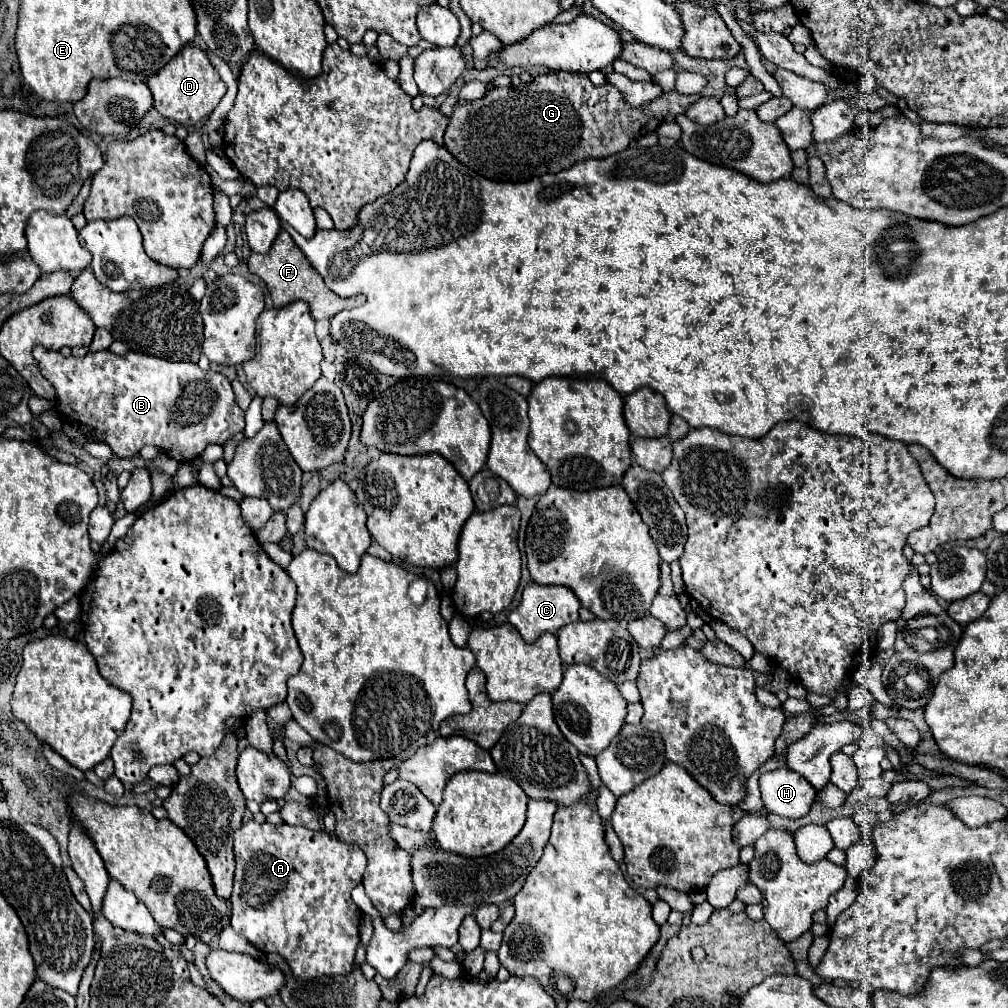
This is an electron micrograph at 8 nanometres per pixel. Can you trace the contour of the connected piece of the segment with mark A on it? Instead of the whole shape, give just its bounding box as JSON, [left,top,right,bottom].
[231,822,367,980]

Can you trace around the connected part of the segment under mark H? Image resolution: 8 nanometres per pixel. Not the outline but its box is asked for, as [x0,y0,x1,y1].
[759,768,817,818]

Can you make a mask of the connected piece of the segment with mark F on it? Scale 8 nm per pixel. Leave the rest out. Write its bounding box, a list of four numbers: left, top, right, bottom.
[247,230,365,320]

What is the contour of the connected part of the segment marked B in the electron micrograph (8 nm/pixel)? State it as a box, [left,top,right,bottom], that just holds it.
[33,346,245,464]

